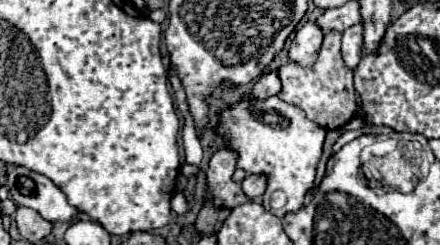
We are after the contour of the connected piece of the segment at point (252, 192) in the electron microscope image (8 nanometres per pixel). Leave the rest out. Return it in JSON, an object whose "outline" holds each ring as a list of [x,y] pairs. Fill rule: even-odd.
{"outline":[[[248,175],[248,177],[242,181],[242,191],[244,191],[244,195],[246,195],[250,201],[262,197],[262,195],[264,195],[264,189],[266,189],[266,177]]]}

